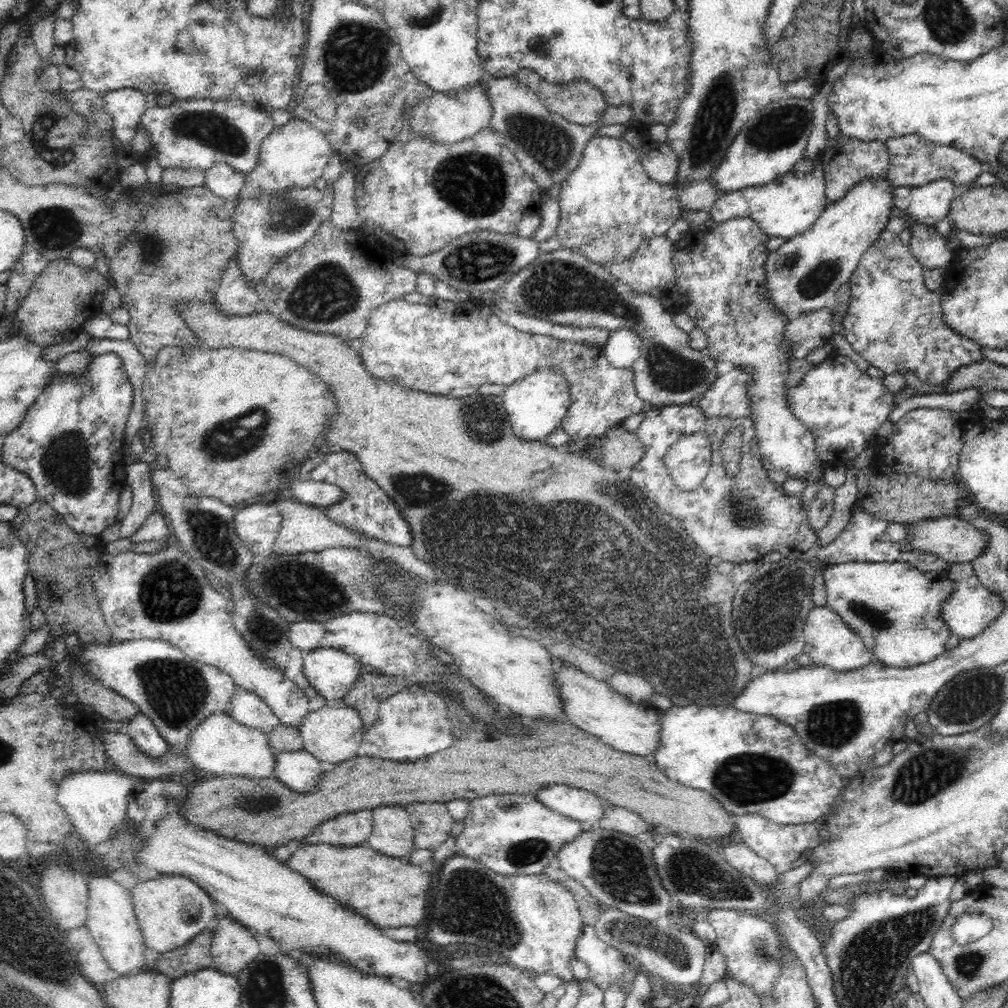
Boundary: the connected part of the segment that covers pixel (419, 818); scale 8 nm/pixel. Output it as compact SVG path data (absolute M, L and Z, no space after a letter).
M410 803L404 806L409 814L410 822L415 830L414 849L431 850L434 851L446 842L446 839L455 834L459 825L448 814L445 803Z

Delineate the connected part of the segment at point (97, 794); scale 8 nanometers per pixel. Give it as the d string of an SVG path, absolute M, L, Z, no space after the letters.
M72 772L60 780L56 801L65 810L73 830L88 848L111 840L122 828L130 801L128 796L135 788L137 779L123 772Z

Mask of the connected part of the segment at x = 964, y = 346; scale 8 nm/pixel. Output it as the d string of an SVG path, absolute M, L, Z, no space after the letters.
M887 228L861 256L856 270L850 277L850 302L843 320L841 333L864 360L880 368L884 374L893 372L904 374L912 370L920 382L942 385L950 373L963 366L982 361L980 344L960 336L952 327L948 327L942 317L942 293L932 292L924 284L925 268L912 255L909 246L905 246L899 235Z

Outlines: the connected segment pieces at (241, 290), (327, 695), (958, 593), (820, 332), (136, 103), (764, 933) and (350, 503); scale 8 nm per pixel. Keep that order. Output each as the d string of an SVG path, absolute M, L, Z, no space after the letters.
M232 257L224 267L220 286L212 301L224 315L231 317L259 313L256 305L258 299L258 293L244 279L244 273L238 267L238 259Z
M318 647L303 655L303 671L312 689L324 700L338 700L354 688L358 675L366 668L353 656L335 648Z
M949 563L947 575L954 582L954 592L942 604L942 618L946 626L960 639L968 640L984 632L996 617L1004 610L1005 604L1000 595L996 595L984 583L980 582L973 564Z
M830 308L804 312L784 325L783 337L791 342L791 360L805 358L811 350L829 342L833 335Z
M120 89L106 92L103 97L104 109L113 120L113 134L121 146L126 146L140 126L140 117L146 110L146 95L138 89Z
M710 909L705 911L705 919L716 932L716 948L724 955L726 961L725 978L737 978L751 986L752 992L760 997L772 990L776 978L780 976L781 963L785 960L787 950L781 946L780 936L764 916L736 910Z
M348 452L325 454L319 466L306 477L314 482L329 483L343 490L343 497L338 502L322 508L332 522L345 526L351 531L362 533L367 538L386 542L388 545L412 546L414 537L409 522L404 520L394 501L362 471L362 464L354 454Z

